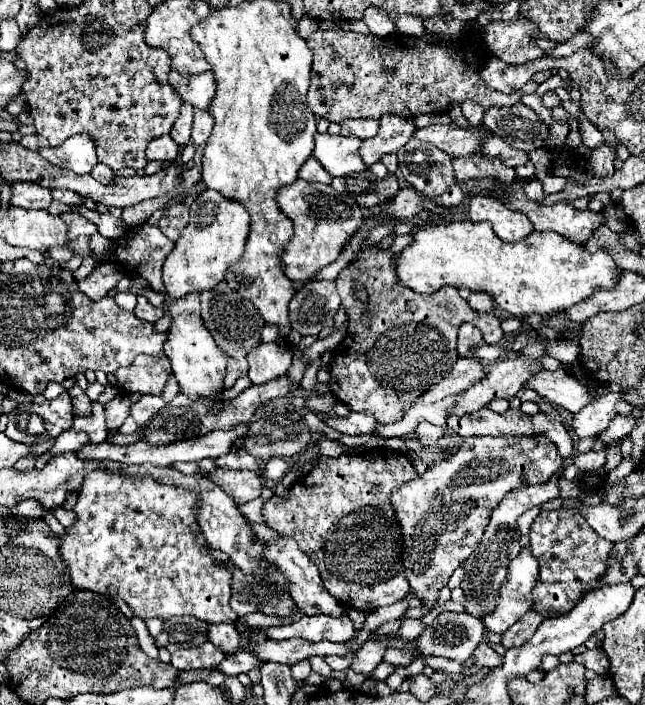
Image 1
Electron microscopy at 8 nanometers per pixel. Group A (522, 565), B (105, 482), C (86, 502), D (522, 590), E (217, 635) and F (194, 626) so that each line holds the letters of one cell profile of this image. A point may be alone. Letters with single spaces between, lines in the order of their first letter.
A D
B C
E
F

